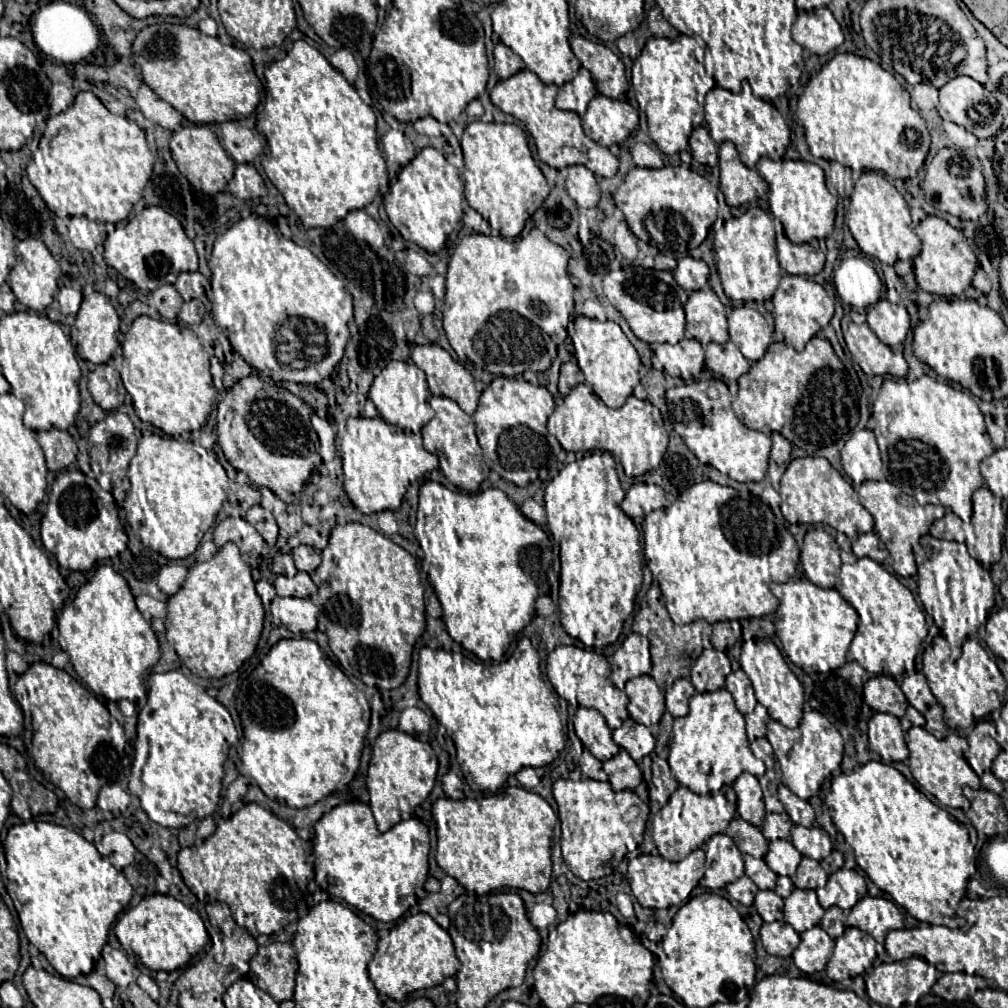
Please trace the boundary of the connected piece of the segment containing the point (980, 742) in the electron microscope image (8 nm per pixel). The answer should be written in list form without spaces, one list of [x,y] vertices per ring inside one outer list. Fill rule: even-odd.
[[[980,720],[974,730],[968,734],[969,748],[966,750],[966,760],[972,770],[982,776],[990,770],[994,758],[1000,752],[1000,746],[995,740],[996,728],[992,721]]]

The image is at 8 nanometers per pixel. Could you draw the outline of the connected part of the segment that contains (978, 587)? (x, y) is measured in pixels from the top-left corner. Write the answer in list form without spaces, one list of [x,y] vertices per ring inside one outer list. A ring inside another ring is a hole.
[[[924,534],[914,544],[914,558],[918,566],[918,596],[942,636],[948,640],[952,656],[958,658],[968,632],[976,632],[994,606],[996,586],[990,572],[968,554],[966,544],[938,540],[930,534]]]

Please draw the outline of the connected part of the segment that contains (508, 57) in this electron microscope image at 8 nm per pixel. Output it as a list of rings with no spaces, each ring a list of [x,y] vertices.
[[[502,42],[496,44],[496,48],[494,48],[494,70],[496,70],[496,74],[498,74],[500,80],[506,80],[506,78],[514,76],[522,68],[524,68],[524,62],[520,60],[518,54],[514,54]]]

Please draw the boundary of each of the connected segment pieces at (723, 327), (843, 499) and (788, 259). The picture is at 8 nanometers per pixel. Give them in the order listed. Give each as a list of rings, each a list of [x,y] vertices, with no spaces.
[[[704,286],[690,294],[686,306],[686,332],[702,346],[716,342],[728,342],[726,306],[718,300],[710,286]]]
[[[796,458],[788,464],[780,480],[782,514],[790,524],[828,524],[838,532],[844,532],[852,542],[856,536],[874,528],[872,514],[860,504],[854,488],[842,478],[842,474],[826,458]]]
[[[786,236],[778,238],[778,260],[788,274],[814,278],[824,268],[824,252],[814,244],[794,244]]]

